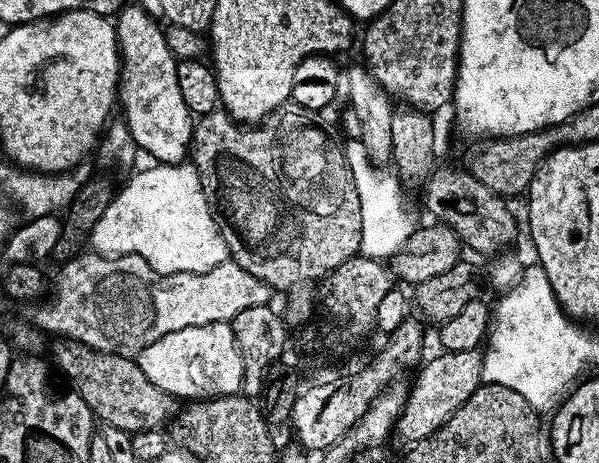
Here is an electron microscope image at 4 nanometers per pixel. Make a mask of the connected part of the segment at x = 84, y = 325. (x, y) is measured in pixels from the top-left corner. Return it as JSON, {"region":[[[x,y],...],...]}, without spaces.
{"region":[[[88,250],[67,260],[59,271],[52,297],[50,292],[47,299],[33,307],[37,308],[32,312],[31,323],[41,333],[53,332],[51,335],[56,338],[77,340],[94,350],[133,358],[146,350],[150,342],[158,342],[158,338],[174,330],[186,330],[186,326],[230,322],[235,316],[242,314],[242,310],[268,304],[271,296],[274,296],[273,289],[262,282],[262,278],[254,278],[254,274],[242,270],[242,266],[238,266],[230,258],[214,266],[214,270],[164,276],[154,271],[150,262],[146,262],[146,258],[141,256],[102,256],[99,252]]]}

